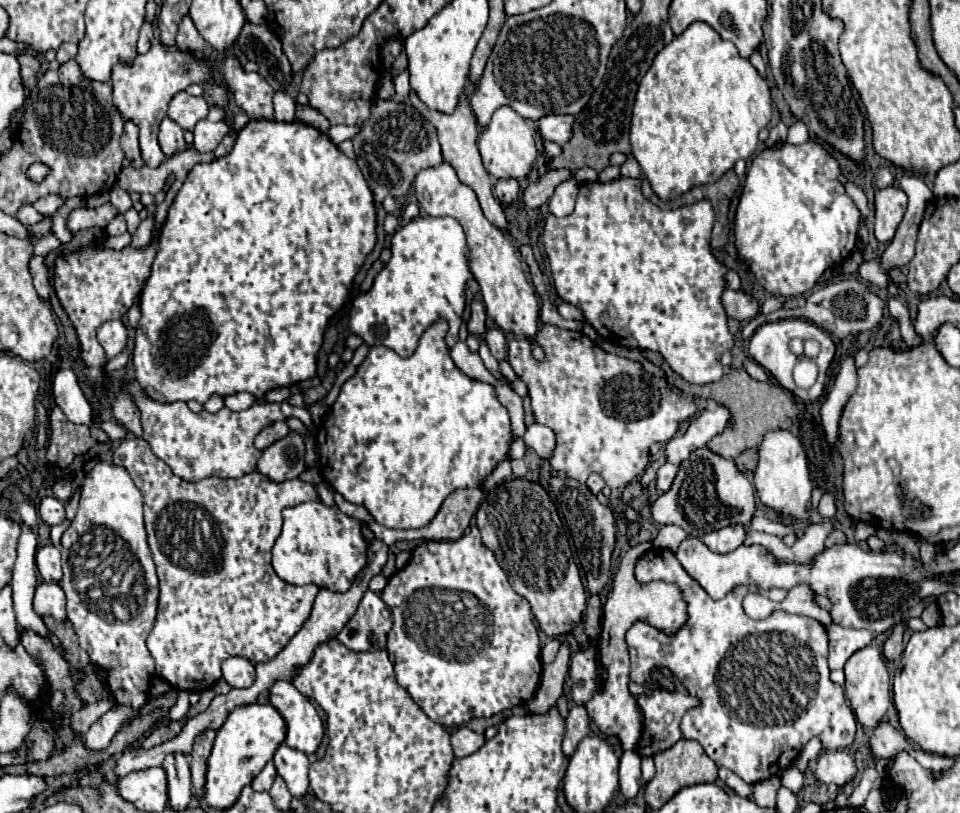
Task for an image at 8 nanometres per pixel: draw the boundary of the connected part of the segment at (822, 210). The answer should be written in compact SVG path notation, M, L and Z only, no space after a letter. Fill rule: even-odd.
M811 138L805 144L785 142L781 146L765 148L751 162L735 214L735 240L737 252L749 264L751 272L767 292L775 296L797 296L809 292L827 268L845 262L857 248L859 210L853 198L847 196L839 176L839 162L817 138ZM807 238L815 238L815 246L807 248Z

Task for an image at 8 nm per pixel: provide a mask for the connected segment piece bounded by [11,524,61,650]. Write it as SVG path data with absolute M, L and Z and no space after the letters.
M21 524L21 536L17 542L17 562L13 568L13 580L11 580L11 590L13 590L13 602L15 602L15 614L19 626L31 628L41 636L47 636L55 650L61 648L61 642L57 636L49 634L41 616L33 612L33 594L37 588L37 566L35 566L35 552L37 552L37 538L33 530L27 524Z

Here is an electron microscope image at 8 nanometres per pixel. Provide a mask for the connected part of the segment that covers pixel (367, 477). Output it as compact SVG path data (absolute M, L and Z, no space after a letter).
M441 318L437 320L435 324L431 324L423 336L421 336L421 342L415 350L413 356L409 358L401 358L397 356L393 350L385 348L385 346L373 346L367 354L367 358L361 362L361 366L357 368L355 376L351 376L343 386L341 386L341 392L333 404L333 410L329 414L329 418L325 420L323 428L317 432L317 446L319 446L319 452L321 452L321 458L319 458L319 464L321 464L321 472L325 476L325 480L329 482L329 486L339 492L347 502L351 504L359 504L359 506L365 506L367 512L373 516L375 522L379 522L381 526L385 528L423 528L427 526L439 512L443 500L453 494L455 490L459 488L481 488L485 478L491 476L491 472L497 468L497 464L501 464L503 460L511 460L509 456L509 448L515 440L513 436L513 430L511 430L511 422L509 422L509 412L507 408L497 400L497 392L491 384L485 384L485 382L479 382L479 380L473 380L469 378L467 374L463 374L455 362L451 360L451 350L449 346L445 344L445 334L447 334L447 322Z

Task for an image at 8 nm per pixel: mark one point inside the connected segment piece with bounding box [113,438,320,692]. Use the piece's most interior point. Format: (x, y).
(211, 540)

